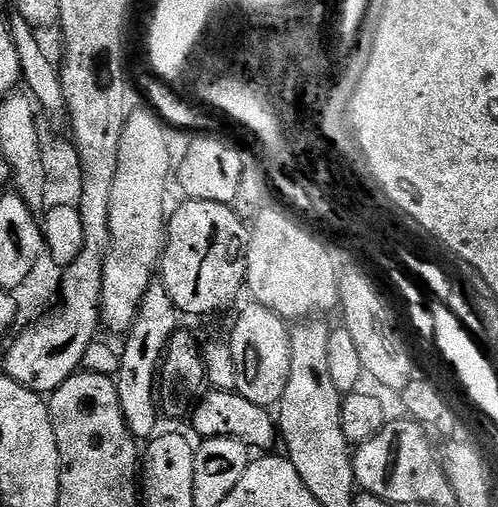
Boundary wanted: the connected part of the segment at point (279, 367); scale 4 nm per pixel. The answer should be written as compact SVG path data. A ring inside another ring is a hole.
M250 302L237 315L233 323L233 336L227 339L227 346L235 357L235 369L237 370L237 391L247 401L255 401L255 405L276 408L280 404L283 393L287 389L287 377L291 377L291 341L289 340L290 328L286 320L281 319L263 305Z

